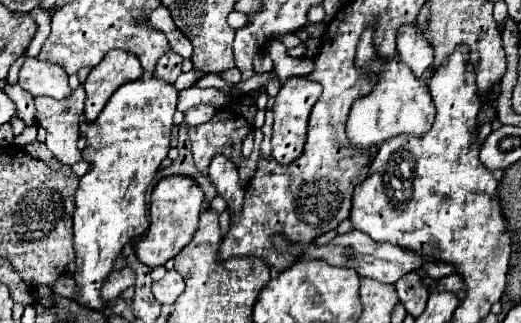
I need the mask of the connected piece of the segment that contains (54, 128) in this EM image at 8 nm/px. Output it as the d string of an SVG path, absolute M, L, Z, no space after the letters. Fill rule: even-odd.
M79 86L77 90L73 90L67 98L63 100L55 100L49 96L37 96L35 98L35 120L39 126L43 126L47 130L47 148L53 152L53 156L67 166L73 166L75 162L81 160L81 150L77 148L77 140L79 140L79 118L83 116L85 110L85 90L83 86Z

